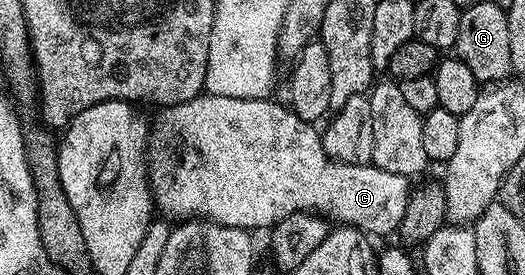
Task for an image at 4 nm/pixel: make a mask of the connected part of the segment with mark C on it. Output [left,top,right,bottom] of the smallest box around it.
[148,93,409,237]

